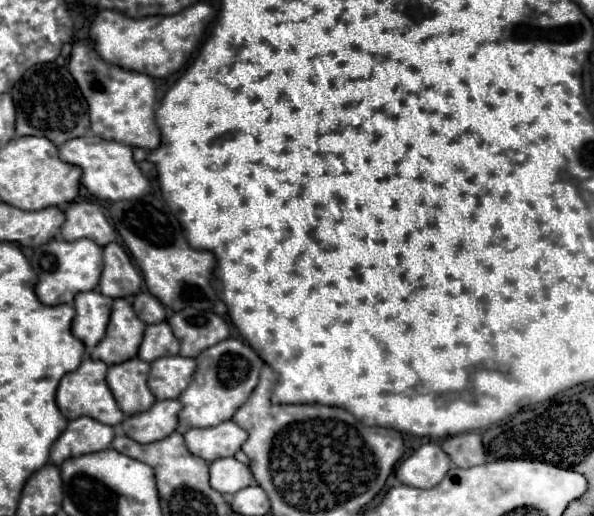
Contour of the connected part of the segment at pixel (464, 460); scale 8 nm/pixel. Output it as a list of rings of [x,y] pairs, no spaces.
[[[477,432],[451,436],[441,446],[445,448],[445,452],[449,452],[449,458],[457,468],[471,468],[485,462],[485,450]]]

